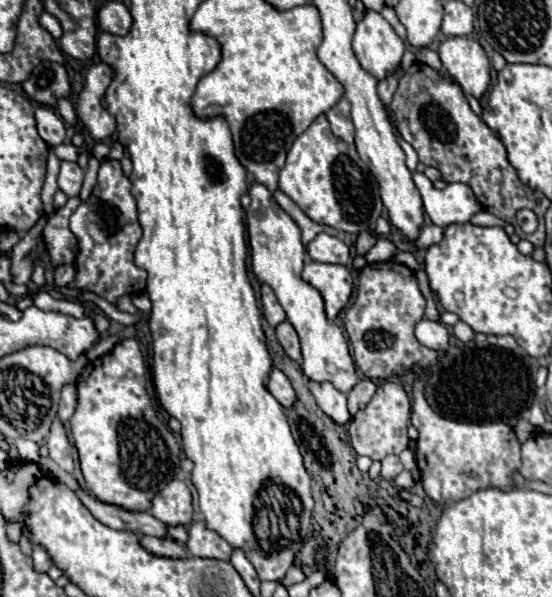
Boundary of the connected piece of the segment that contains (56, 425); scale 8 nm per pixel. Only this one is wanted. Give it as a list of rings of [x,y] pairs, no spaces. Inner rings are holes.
[[[56,418],[52,422],[52,428],[50,428],[50,434],[46,438],[46,444],[48,444],[48,450],[50,450],[50,458],[64,470],[68,470],[68,474],[74,474],[75,466],[78,461],[78,453],[75,446],[72,446],[68,436],[66,436],[66,430],[64,430],[64,424],[60,422],[60,418]]]

